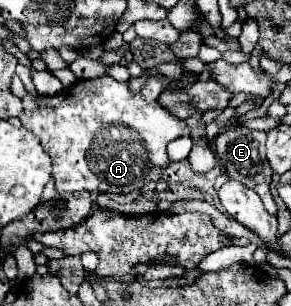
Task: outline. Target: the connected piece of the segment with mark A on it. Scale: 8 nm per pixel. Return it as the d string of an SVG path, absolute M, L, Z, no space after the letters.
M22 63L16 67L16 75L28 91L28 97L22 99L24 113L20 115L20 123L40 139L44 151L50 155L54 165L52 177L60 193L82 189L130 193L160 179L162 171L170 163L166 145L176 137L190 133L190 129L182 119L174 117L164 105L160 105L158 97L168 87L182 89L198 79L190 71L180 79L168 79L158 75L154 69L144 69L142 73L148 81L138 93L130 91L128 83L114 81L112 77L100 77L82 79L58 95L42 97L32 85L30 67Z

